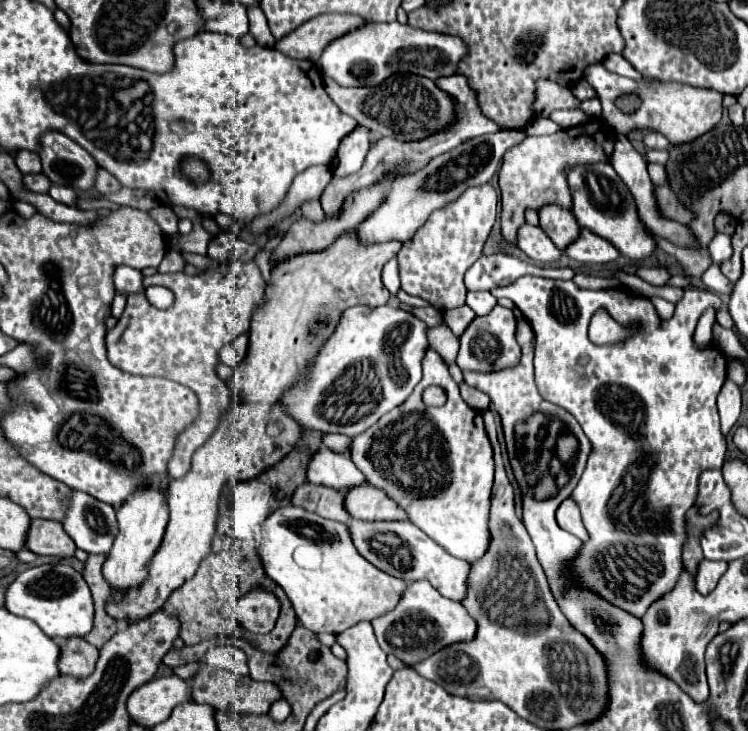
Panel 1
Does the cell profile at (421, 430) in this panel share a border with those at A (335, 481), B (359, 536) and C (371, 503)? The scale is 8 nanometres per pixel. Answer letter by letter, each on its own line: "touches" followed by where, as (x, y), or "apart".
A: touches (357, 467)
B: touches (436, 542)
C: touches (390, 497)

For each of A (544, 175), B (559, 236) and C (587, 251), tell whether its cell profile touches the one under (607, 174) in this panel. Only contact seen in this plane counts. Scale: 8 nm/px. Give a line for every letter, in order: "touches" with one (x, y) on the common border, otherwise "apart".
A: touches (578, 164)
B: touches (574, 217)
C: touches (602, 237)

